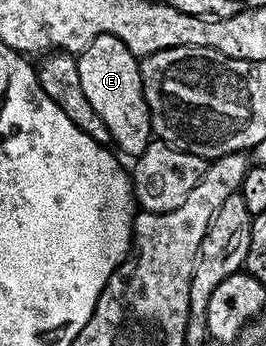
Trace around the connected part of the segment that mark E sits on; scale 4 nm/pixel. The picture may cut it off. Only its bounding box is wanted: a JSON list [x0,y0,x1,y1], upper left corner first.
[77,35,153,157]

